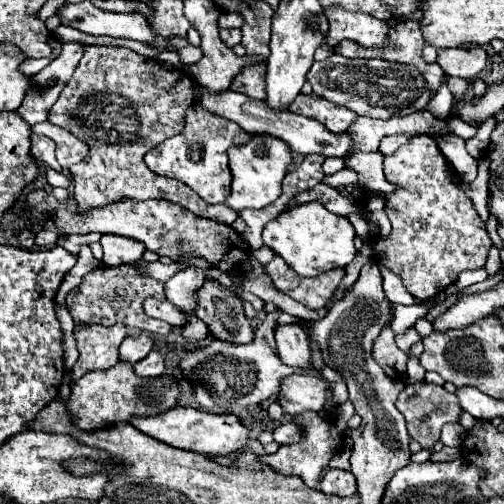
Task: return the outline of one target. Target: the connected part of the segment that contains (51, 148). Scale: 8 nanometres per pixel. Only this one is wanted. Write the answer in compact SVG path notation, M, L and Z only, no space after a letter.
M31 136L31 154L39 160L43 160L47 166L51 166L57 172L61 172L61 167L55 160L55 144L51 142L51 138L45 136Z

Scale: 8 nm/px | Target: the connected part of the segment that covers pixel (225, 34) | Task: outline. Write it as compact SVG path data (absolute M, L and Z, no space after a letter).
M221 28L219 30L219 36L221 36L221 40L231 48L231 46L235 46L235 44L239 44L242 39L241 30L238 28Z

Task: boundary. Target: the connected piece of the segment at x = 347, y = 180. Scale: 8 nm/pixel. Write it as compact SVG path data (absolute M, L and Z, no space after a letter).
M343 168L343 170L335 174L325 175L322 182L333 188L339 188L339 186L358 183L358 175L352 169Z

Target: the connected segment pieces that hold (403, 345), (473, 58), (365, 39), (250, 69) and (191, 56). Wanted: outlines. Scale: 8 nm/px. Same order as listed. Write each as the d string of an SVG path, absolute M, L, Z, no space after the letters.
M411 326L411 328L407 328L403 334L397 334L397 336L395 336L395 342L397 342L397 346L399 346L403 352L408 353L409 348L411 348L413 344L421 342L421 334Z
M461 46L437 50L437 64L447 76L461 76L473 80L487 64L487 52L481 46Z
M325 8L325 14L329 18L329 46L337 46L345 38L367 48L385 48L389 44L389 22L365 14L349 14L341 8Z
M264 64L249 65L233 78L230 90L245 92L257 100L265 100L265 73Z
M187 46L185 50L179 50L179 60L183 64L193 64L201 58L201 48L195 48L195 46Z

